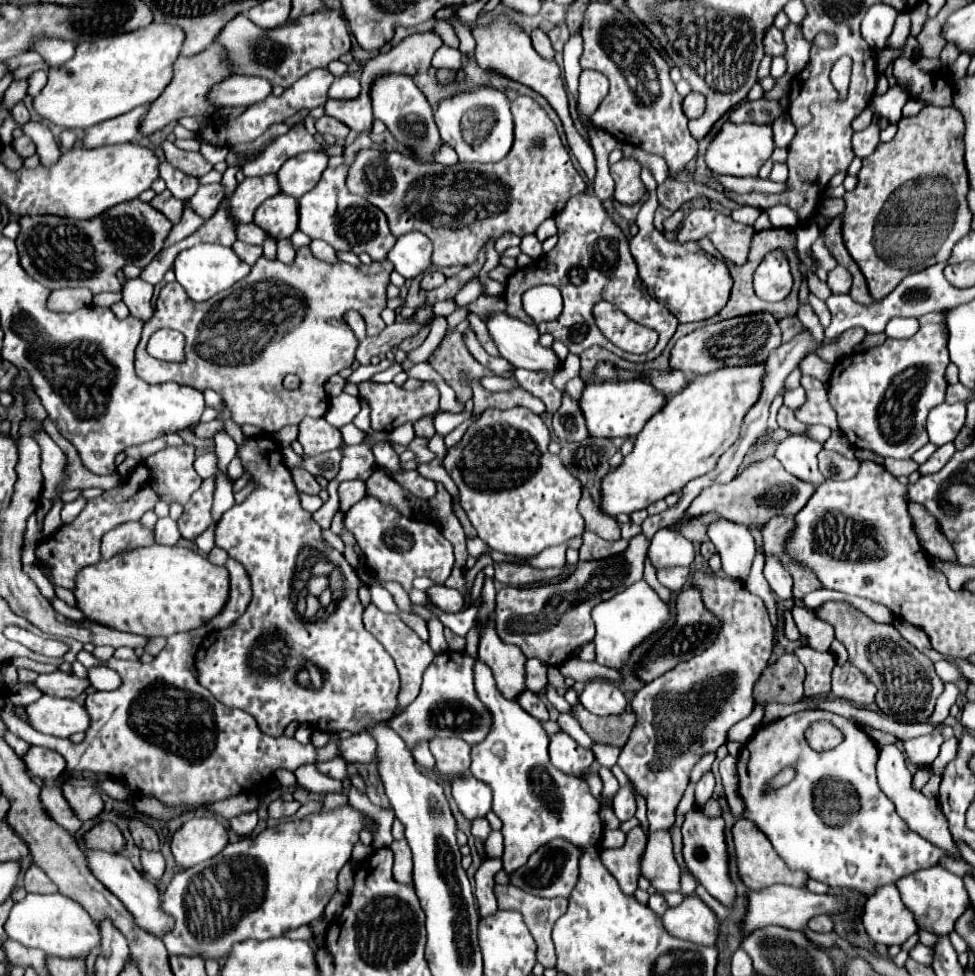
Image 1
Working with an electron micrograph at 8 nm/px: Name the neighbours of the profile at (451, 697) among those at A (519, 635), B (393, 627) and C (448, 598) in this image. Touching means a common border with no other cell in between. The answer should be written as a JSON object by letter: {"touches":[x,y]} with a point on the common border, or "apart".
{"A":"apart","B":{"touches":[419,687]},"C":"apart"}

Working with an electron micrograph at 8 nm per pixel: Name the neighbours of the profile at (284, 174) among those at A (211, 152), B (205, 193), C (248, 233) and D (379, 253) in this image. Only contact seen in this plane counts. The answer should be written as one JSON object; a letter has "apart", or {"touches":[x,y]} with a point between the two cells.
{"A":"apart","B":"apart","C":"apart","D":{"touches":[315,185]}}

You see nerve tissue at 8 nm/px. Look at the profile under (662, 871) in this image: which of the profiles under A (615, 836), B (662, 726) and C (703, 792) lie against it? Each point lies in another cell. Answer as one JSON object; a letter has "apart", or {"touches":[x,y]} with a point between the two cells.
{"A":"apart","B":{"touches":[659,829]},"C":"apart"}

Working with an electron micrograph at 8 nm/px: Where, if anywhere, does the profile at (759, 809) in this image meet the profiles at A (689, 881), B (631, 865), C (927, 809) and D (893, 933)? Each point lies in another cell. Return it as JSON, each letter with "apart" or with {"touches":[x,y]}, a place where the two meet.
{"A":"apart","B":"apart","C":{"touches":[898,813]},"D":{"touches":[878,888]}}

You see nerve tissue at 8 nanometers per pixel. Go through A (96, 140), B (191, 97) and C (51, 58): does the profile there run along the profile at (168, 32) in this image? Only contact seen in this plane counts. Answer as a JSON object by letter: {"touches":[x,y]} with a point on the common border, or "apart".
{"A":{"touches":[117,115]},"B":{"touches":[170,81]},"C":{"touches":[68,60]}}

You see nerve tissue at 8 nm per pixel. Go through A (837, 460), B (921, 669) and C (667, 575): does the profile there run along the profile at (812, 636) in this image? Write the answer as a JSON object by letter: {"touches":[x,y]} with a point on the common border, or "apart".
{"A":"apart","B":{"touches":[827,622]},"C":"apart"}

